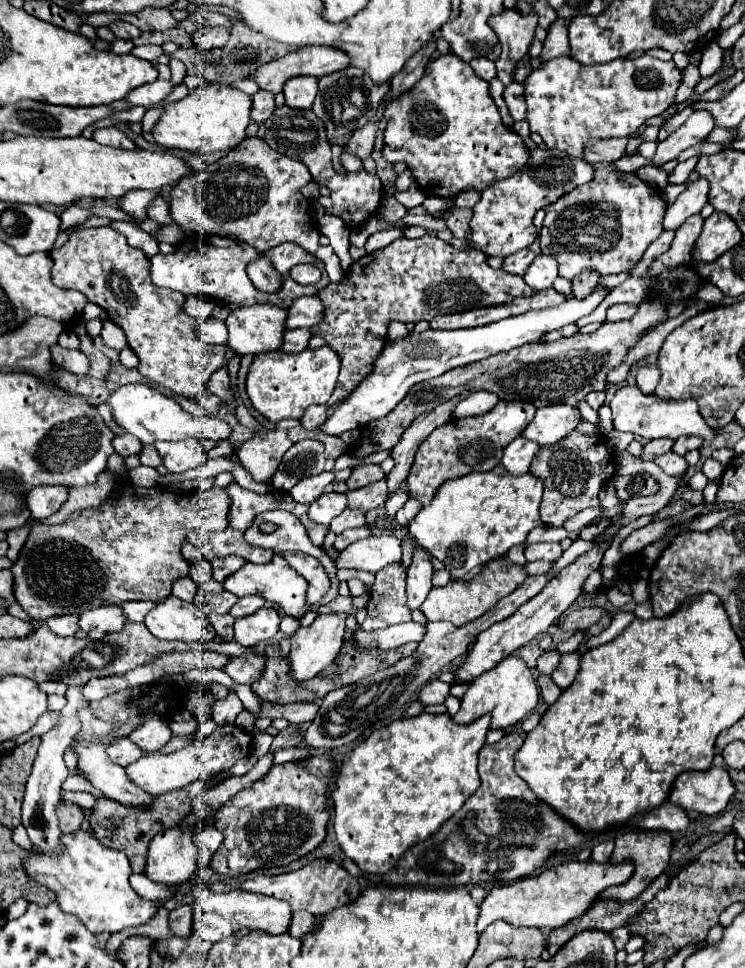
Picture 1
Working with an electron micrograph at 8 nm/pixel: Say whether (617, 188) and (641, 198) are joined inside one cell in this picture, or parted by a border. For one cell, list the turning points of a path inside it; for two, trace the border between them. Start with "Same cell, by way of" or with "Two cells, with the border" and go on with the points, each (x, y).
Same cell, by way of (629, 197)

